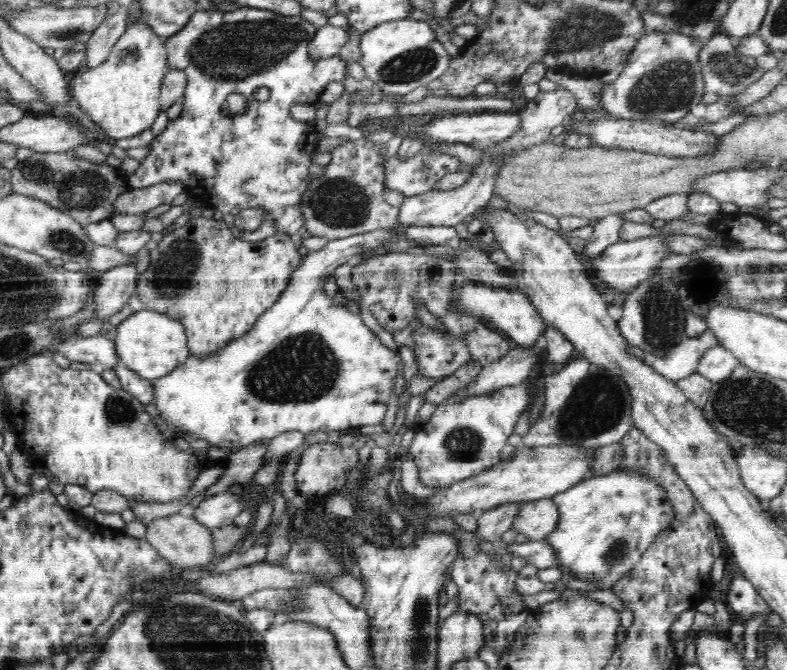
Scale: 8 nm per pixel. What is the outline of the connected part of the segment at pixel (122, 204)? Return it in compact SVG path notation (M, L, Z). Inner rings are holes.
M162 181L146 188L131 188L116 198L112 214L108 218L121 214L148 213L160 204L171 204L182 192L186 192L182 181Z

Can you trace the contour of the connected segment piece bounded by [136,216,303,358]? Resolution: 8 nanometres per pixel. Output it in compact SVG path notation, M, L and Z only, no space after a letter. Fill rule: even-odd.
M203 216L190 218L182 228L165 231L157 247L150 252L148 267L137 278L136 295L150 310L164 313L184 326L191 355L207 357L218 352L232 339L248 332L259 319L258 316L280 298L281 292L288 286L291 274L303 260L299 250L292 243L290 235L284 232L259 242L244 241L234 237L218 219ZM194 296L200 296L200 306L190 306L194 304Z

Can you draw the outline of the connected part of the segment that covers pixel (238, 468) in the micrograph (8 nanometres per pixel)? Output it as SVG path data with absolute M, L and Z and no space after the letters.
M251 443L250 446L238 450L235 454L229 454L224 474L216 484L204 492L206 497L226 492L234 484L250 483L256 472L260 470L269 445L260 444L253 447Z

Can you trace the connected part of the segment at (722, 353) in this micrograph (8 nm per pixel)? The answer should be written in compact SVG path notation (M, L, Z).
M716 344L699 358L697 372L715 383L727 379L740 364L726 347Z

